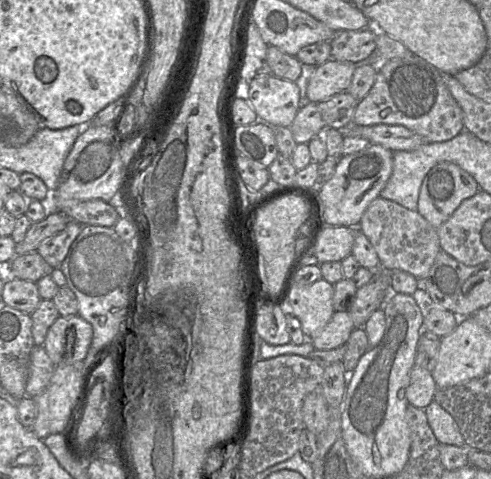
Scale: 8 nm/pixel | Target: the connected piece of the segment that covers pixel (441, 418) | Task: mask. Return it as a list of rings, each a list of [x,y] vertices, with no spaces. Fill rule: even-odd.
[[[433,400],[424,410],[439,443],[459,447],[467,445],[453,417],[436,401]]]

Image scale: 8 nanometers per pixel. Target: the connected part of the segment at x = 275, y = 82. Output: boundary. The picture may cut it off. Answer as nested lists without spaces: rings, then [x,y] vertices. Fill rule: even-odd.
[[[262,75],[250,81],[248,101],[259,121],[290,128],[299,111],[300,92],[295,82]]]

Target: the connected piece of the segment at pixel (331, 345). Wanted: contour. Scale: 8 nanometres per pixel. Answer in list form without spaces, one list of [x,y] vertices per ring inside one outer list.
[[[335,312],[323,331],[311,341],[315,350],[332,350],[345,345],[356,329],[348,312]]]

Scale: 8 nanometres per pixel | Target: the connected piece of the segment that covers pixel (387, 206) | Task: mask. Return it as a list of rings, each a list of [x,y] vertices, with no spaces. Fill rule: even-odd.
[[[381,197],[373,200],[365,210],[359,226],[375,249],[381,268],[385,271],[399,269],[416,279],[426,279],[441,251],[436,229],[418,211],[411,211],[391,200]]]

